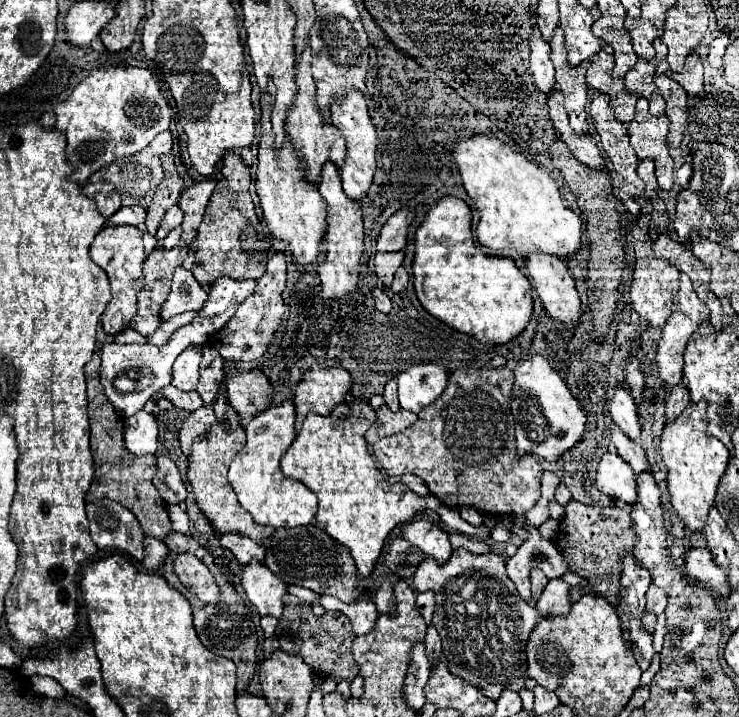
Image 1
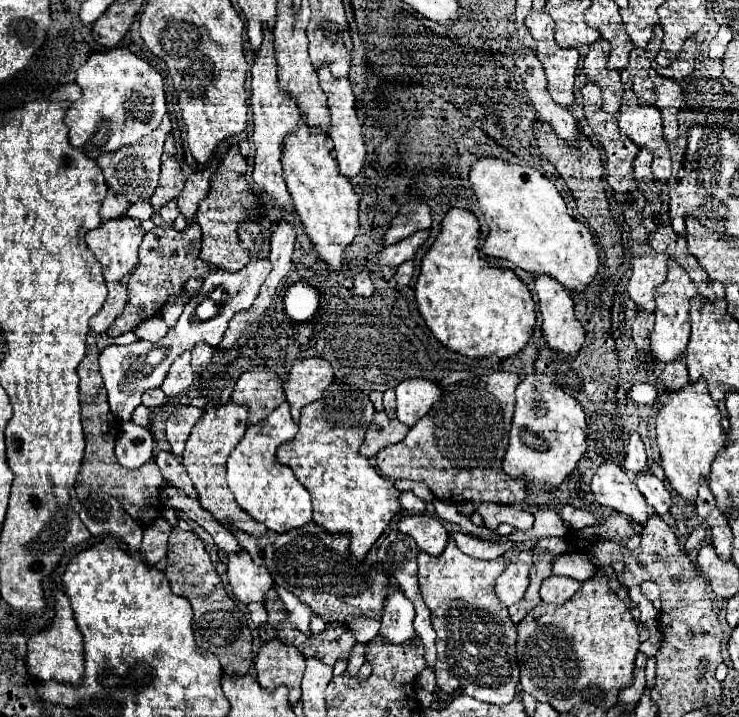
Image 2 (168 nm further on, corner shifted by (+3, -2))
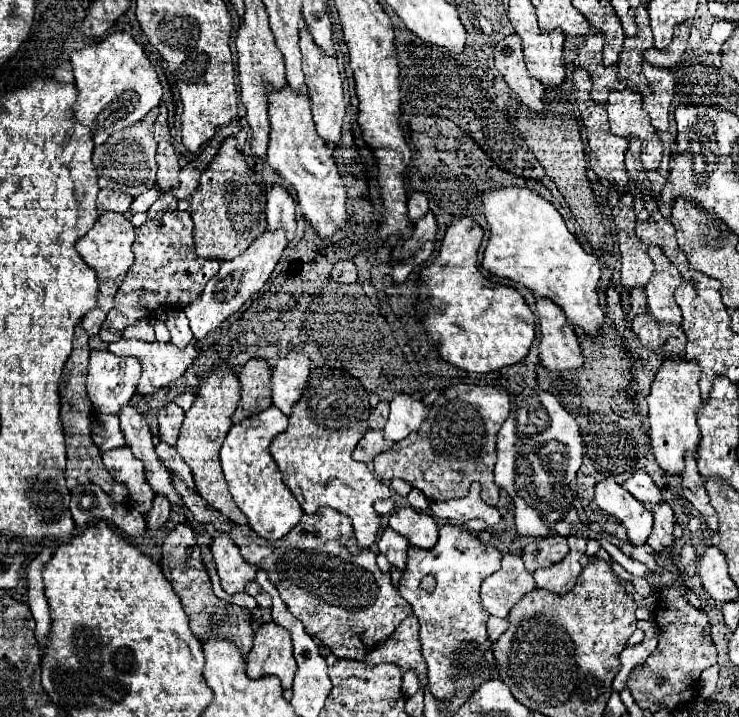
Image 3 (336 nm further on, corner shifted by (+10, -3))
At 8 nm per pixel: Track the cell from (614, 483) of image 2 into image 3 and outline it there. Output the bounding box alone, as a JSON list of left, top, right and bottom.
[595,478,653,546]

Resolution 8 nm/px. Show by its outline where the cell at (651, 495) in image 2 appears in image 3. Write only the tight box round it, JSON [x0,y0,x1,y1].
[647,502,675,554]

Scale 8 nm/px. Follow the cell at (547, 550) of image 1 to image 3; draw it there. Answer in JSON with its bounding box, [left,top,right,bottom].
[481,555,535,618]

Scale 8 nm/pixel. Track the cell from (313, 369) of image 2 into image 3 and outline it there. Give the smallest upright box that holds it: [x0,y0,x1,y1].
[271,352,309,414]

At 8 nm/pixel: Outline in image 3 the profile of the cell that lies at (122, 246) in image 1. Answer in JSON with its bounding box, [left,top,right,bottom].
[75,212,135,336]

